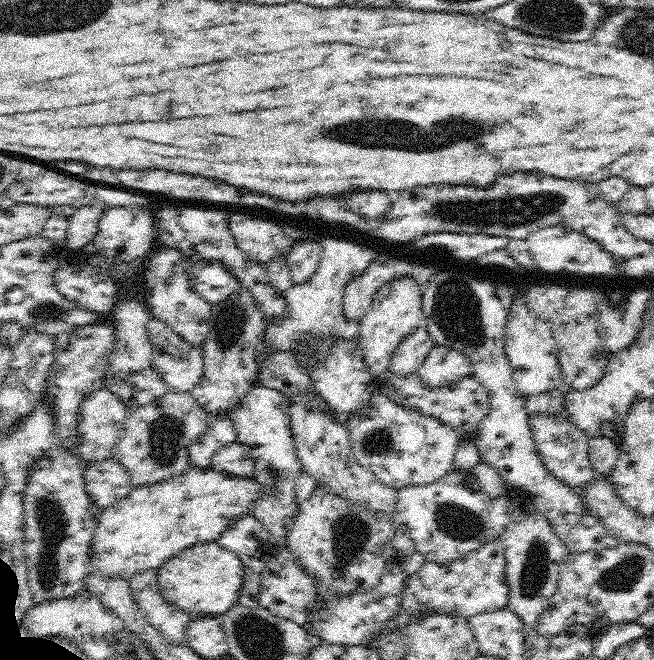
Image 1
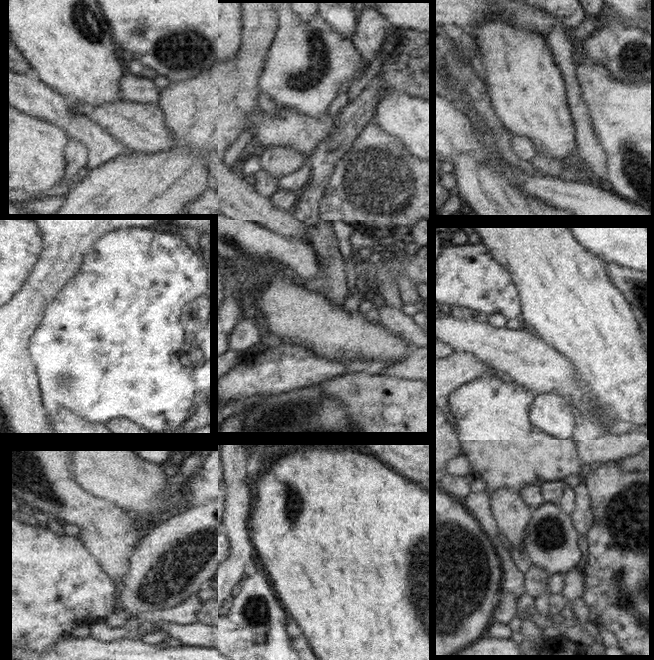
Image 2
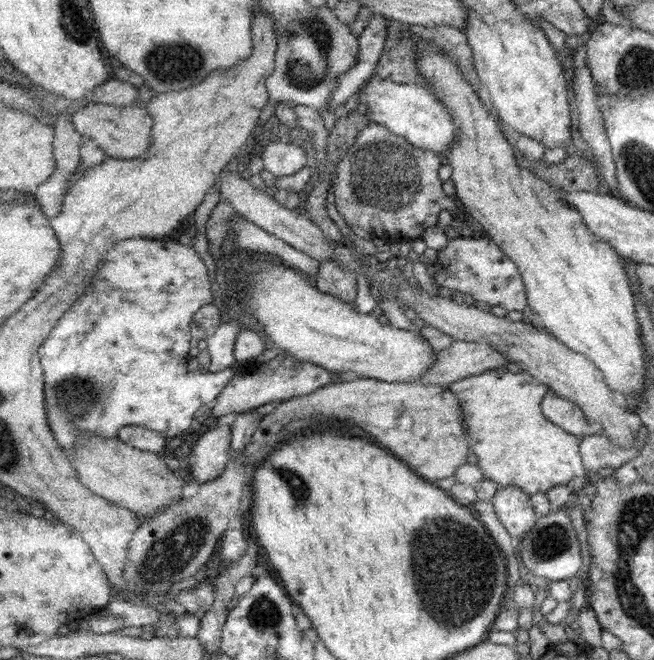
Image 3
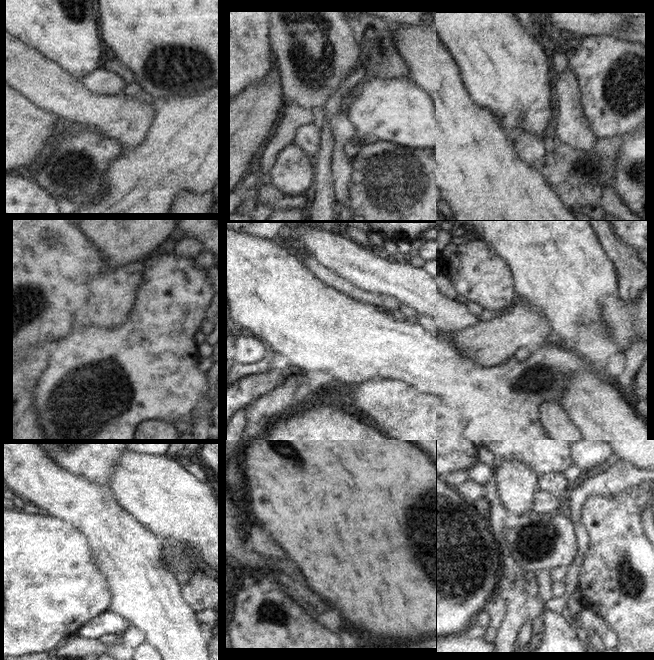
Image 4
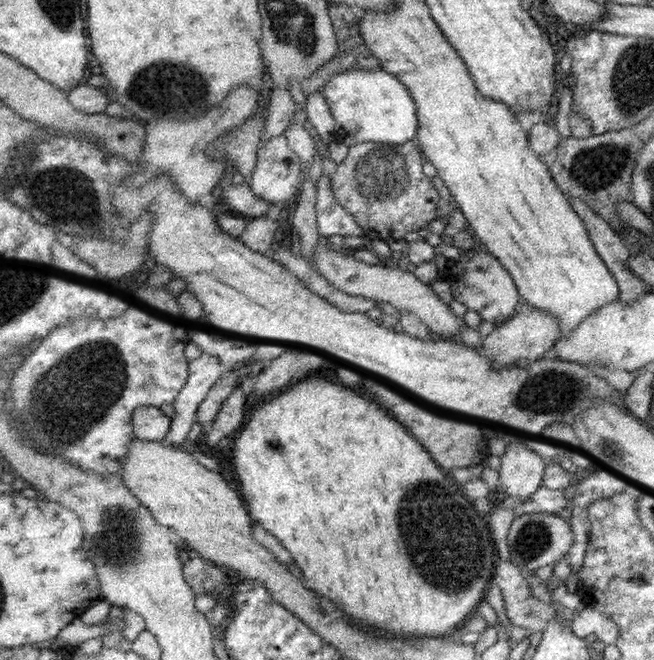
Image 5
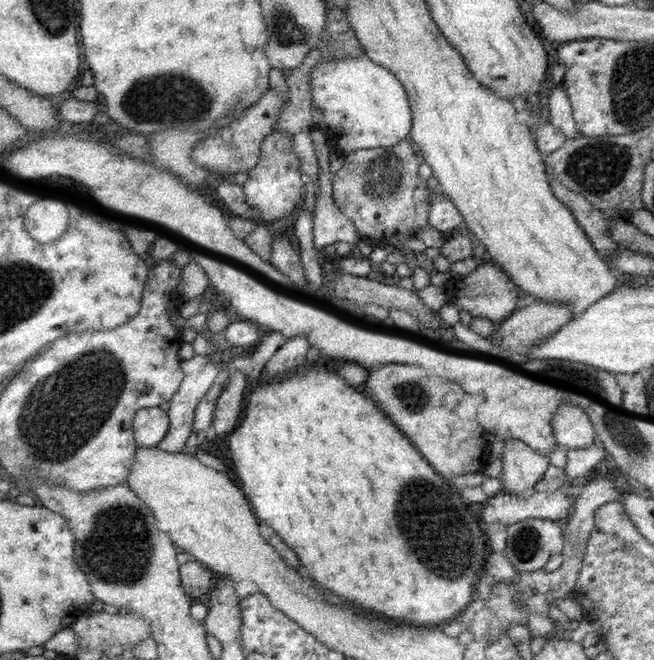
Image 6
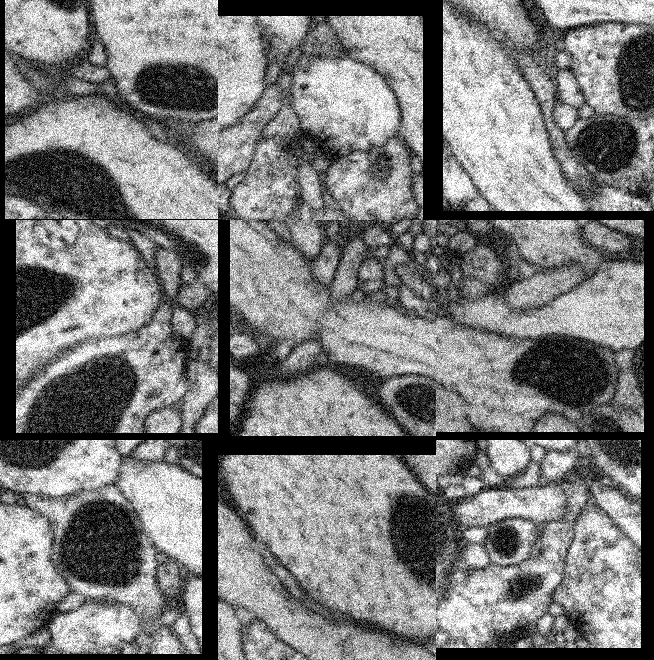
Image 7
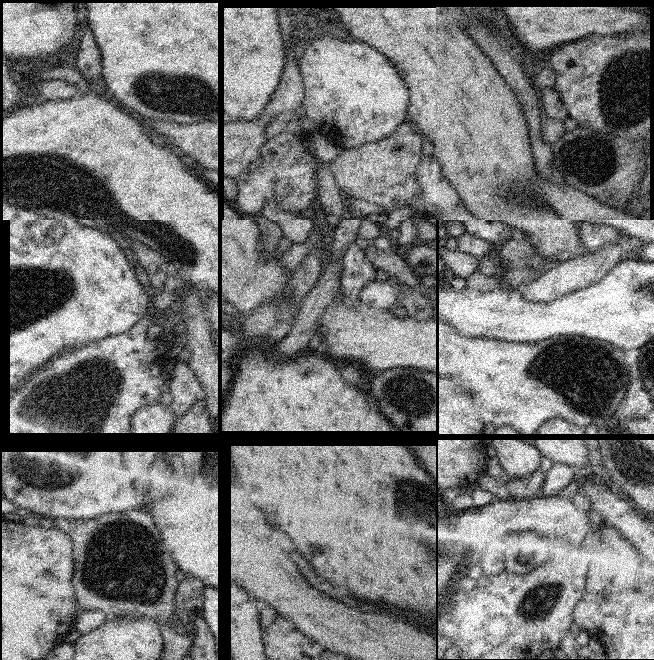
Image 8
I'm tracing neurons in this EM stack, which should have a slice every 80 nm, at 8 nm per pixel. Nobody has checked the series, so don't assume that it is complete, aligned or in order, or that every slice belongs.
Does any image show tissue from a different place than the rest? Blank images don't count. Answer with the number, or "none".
1

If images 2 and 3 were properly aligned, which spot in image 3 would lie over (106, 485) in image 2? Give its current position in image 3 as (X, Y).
(94, 475)

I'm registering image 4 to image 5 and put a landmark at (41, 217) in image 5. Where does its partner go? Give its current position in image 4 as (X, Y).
(52, 194)

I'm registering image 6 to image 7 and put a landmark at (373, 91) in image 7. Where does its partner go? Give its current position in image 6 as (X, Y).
(382, 86)

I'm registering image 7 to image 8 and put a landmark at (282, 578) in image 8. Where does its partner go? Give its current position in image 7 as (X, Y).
(263, 586)

